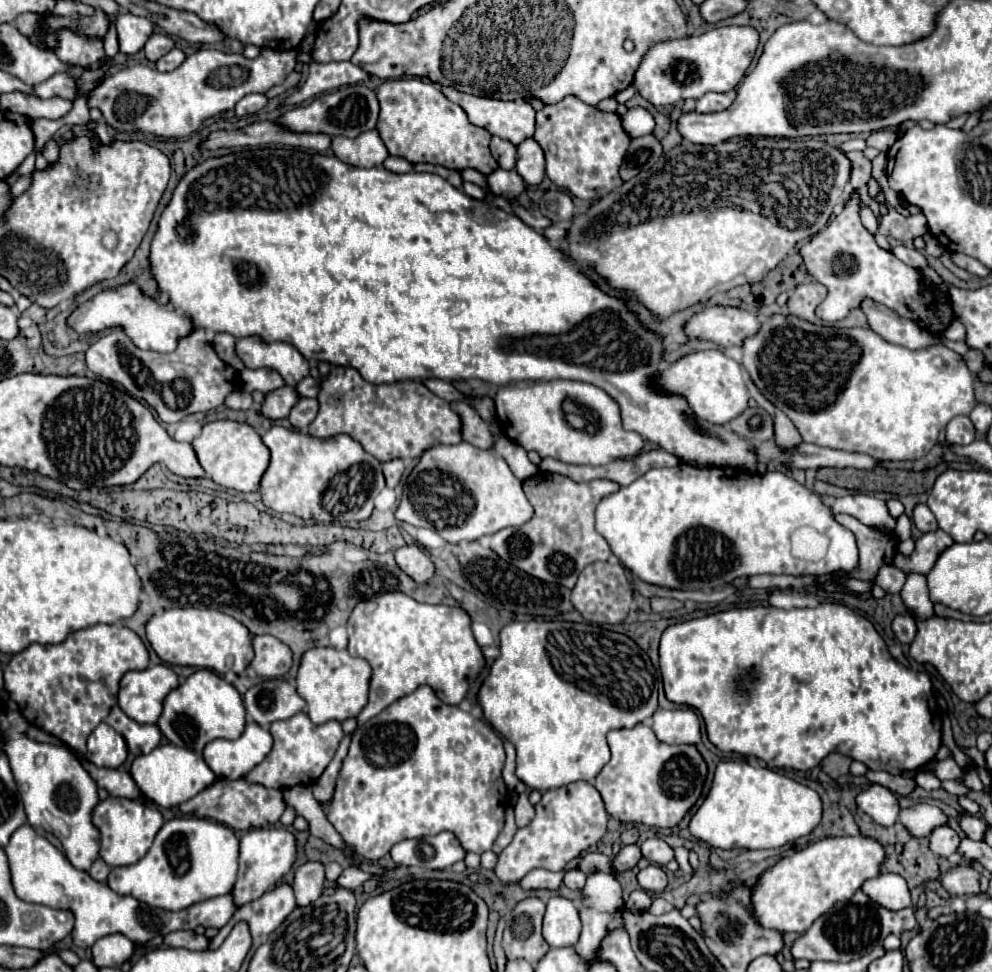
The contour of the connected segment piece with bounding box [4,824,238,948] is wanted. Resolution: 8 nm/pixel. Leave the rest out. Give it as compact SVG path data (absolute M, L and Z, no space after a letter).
M22 824L12 836L8 846L4 848L10 872L12 872L12 884L18 898L32 904L42 904L48 908L60 908L60 910L72 910L76 922L72 930L72 940L80 948L90 948L98 938L108 934L124 934L130 938L138 948L146 946L154 936L166 936L176 930L194 930L196 926L204 928L222 928L228 924L228 920L236 912L234 896L216 896L204 902L198 902L190 908L170 912L162 908L148 906L140 900L134 900L130 896L120 896L114 890L108 888L108 884L96 882L88 872L76 870L64 852L56 848L42 832L32 828L30 824Z

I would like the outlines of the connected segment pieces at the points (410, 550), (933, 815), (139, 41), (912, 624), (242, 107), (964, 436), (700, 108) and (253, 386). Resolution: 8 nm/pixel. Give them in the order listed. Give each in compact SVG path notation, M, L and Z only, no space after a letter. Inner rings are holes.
M416 544L394 550L394 558L396 558L398 568L404 574L408 574L412 580L416 580L418 584L424 584L434 574L434 564L430 556Z
M918 804L910 808L902 808L898 820L904 824L904 828L912 838L926 838L932 834L934 828L948 824L950 816L946 816L938 806Z
M120 14L116 18L116 30L120 40L120 52L134 54L138 52L152 34L152 22L134 14Z
M902 614L902 616L896 616L894 624L892 624L892 630L896 634L896 638L902 642L902 644L910 644L918 632L916 628L916 620L908 614Z
M248 94L236 104L236 116L246 116L262 110L268 104L268 98L264 94Z
M968 416L952 418L946 426L946 440L954 446L974 442L976 440L976 430L974 430L974 424L970 422L970 418Z
M708 92L702 98L696 100L696 112L720 112L726 110L732 104L732 98L728 94L716 94L716 92Z
M244 368L240 372L240 380L242 380L242 388L246 392L260 390L260 392L268 394L268 392L284 386L284 378L276 370L266 370L266 368L260 368L260 370Z

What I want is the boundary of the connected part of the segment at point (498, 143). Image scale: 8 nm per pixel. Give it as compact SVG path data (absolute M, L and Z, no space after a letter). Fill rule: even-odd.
M492 136L490 150L492 150L492 156L500 168L504 168L504 170L514 168L514 164L516 164L516 146L514 144L510 144L498 136Z

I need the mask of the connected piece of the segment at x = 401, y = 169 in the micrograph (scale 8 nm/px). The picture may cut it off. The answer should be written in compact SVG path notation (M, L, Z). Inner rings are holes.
M390 155L384 161L384 166L386 169L394 173L407 173L412 171L414 168L414 165L406 159Z

